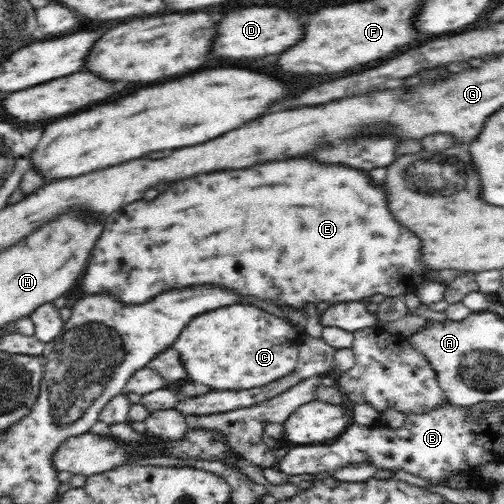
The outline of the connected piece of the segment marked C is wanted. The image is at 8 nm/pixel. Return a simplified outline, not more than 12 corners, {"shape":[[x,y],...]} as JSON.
{"shape":[[240,303],[179,334],[190,381],[248,390],[294,370],[302,334]]}

